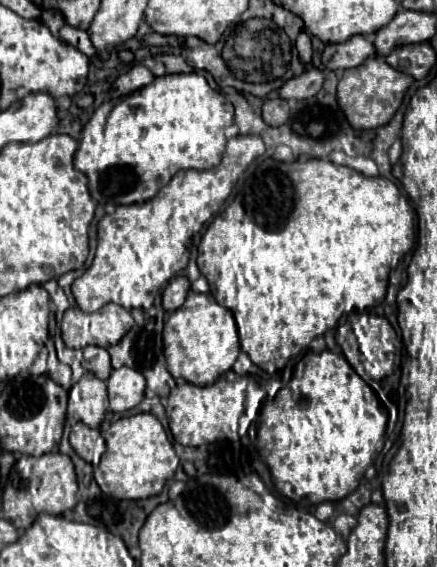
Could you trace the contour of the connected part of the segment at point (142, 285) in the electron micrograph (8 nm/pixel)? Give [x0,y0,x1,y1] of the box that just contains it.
[71,135,265,313]

